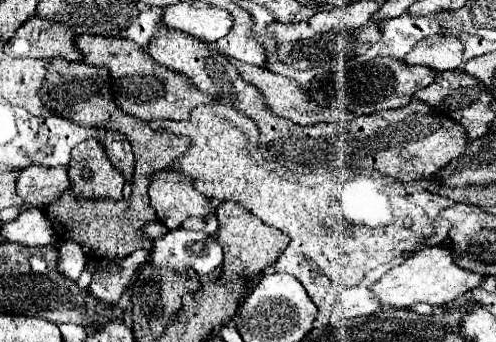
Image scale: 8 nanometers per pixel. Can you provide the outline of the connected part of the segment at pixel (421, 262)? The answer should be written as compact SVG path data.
M429 247L413 253L409 259L405 259L405 263L389 269L373 285L373 297L385 307L413 307L417 303L429 303L437 307L479 287L479 283L479 275L473 275L453 263L449 247Z

